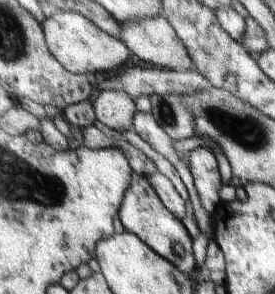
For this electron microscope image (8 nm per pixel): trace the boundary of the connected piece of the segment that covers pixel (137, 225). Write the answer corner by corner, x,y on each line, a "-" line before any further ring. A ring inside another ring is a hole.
134,169
133,183
125,195
125,201
122,204
119,219
125,231
136,234
140,239
143,239
154,251
157,251
162,257
169,259
171,264
179,267
188,275
192,275
196,271
196,259
194,259
194,251
192,251
192,237
190,237
188,229
184,226
183,220
178,219
162,203
153,185
149,182
149,178
139,174
-
176,243
184,249
185,254
183,257
180,257
174,251
174,245

